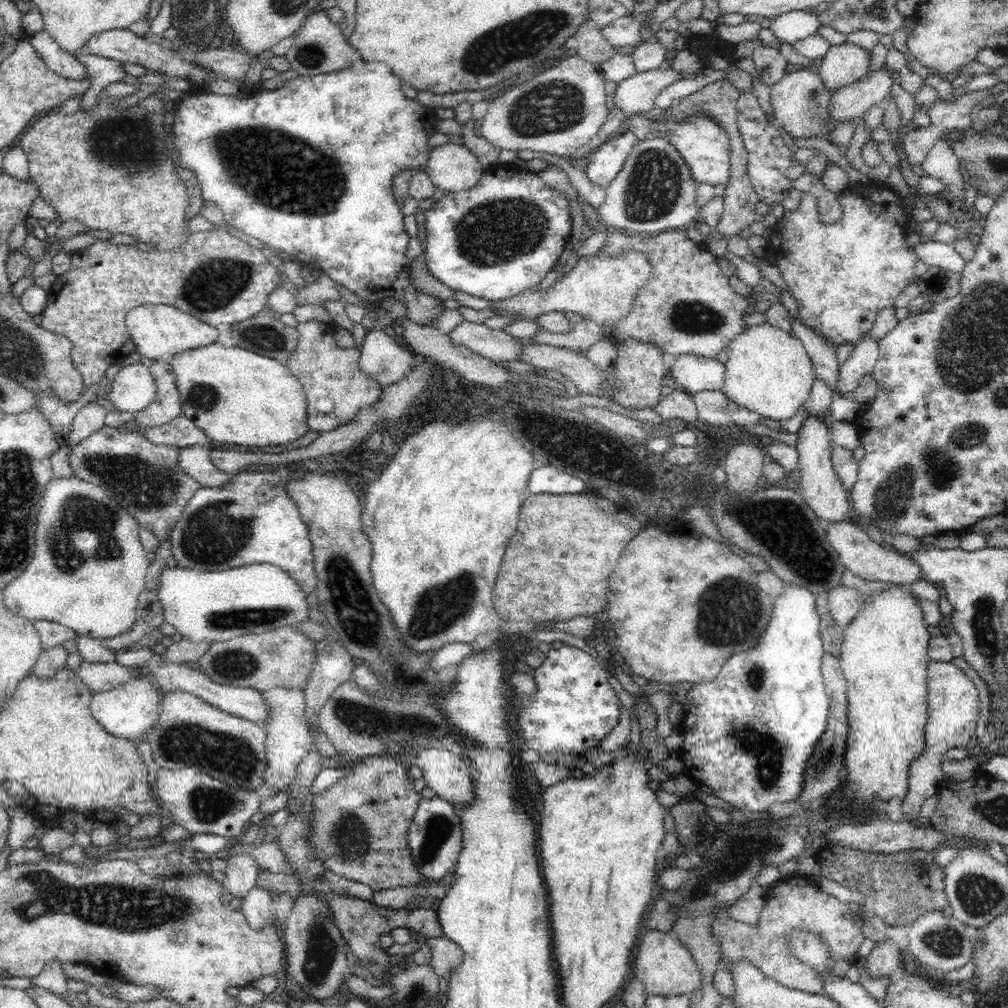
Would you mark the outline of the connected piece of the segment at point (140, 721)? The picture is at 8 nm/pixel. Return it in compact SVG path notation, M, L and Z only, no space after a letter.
M140 678L106 692L92 693L91 713L108 734L116 738L140 740L157 723L161 699L157 684L152 679Z

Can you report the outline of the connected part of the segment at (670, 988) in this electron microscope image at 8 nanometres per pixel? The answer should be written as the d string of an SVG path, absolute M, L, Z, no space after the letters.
M648 929L644 932L636 958L633 961L632 974L645 986L647 996L692 996L702 985L703 978L690 952L672 933Z

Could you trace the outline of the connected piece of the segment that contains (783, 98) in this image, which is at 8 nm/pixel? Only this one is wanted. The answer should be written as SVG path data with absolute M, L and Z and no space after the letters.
M799 67L796 72L784 75L780 82L771 86L770 102L774 118L770 120L782 127L793 138L806 139L816 136L827 137L830 132L836 130L842 123L854 123L855 127L861 119L848 118L848 120L835 120L831 116L829 109L830 99L838 88L826 88L821 76L816 72L814 67Z

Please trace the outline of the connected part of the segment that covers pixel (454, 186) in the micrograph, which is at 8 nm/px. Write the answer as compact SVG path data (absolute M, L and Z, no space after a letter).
M448 142L431 151L428 164L425 166L424 171L428 174L436 188L444 190L447 193L472 188L476 184L476 180L482 176L485 169L468 147L462 147Z

